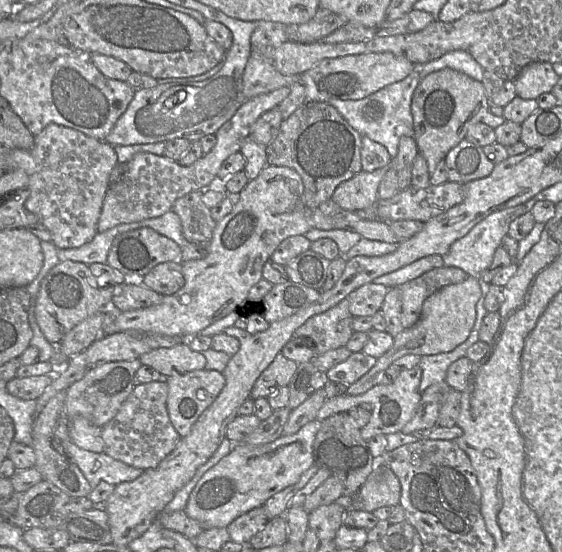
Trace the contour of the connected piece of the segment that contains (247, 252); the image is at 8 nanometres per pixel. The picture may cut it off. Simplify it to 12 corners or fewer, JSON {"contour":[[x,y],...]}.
{"contour":[[267,165],[216,223],[183,287],[105,335],[189,338],[249,302],[312,229],[300,175]]}

